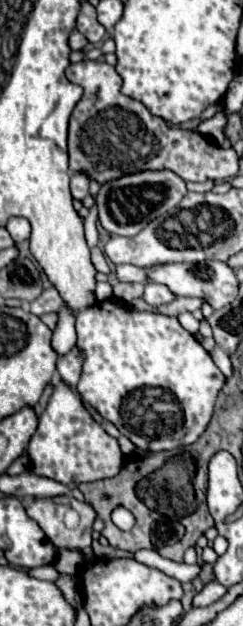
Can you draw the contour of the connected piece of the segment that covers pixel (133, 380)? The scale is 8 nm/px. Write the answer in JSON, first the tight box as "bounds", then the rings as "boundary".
{"bounds":[76,299,226,449],"boundary":[[[106,299],[76,315],[76,333],[76,347],[84,357],[76,387],[82,401],[114,423],[138,449],[176,449],[204,433],[226,377],[176,317],[136,311],[124,301]]]}

